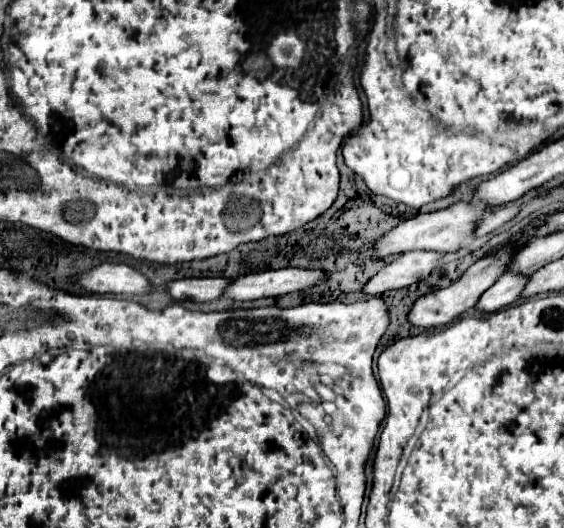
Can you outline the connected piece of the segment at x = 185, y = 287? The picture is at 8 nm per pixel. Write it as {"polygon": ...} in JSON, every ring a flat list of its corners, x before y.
{"polygon":[[200,277,200,279,180,279,168,285,168,293,174,301,216,301,222,297,230,279,224,277]]}

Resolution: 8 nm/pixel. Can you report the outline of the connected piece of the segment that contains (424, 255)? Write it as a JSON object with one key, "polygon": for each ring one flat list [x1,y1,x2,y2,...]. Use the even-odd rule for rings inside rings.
{"polygon":[[408,251,408,253,402,253,396,261,388,263,384,269,378,271,378,275,374,275,366,283,364,293,380,295,388,289,400,289,400,287,408,287,416,281,422,281,430,275,434,265,442,257,444,257,444,253,438,253,438,251]]}

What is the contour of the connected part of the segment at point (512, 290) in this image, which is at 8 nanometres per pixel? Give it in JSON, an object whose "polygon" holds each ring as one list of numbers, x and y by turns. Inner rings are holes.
{"polygon":[[506,271,494,285,492,289,486,289,478,301,478,307,482,311,498,311,506,305,512,305,520,299,520,289,528,283,530,275,522,275,516,271]]}

